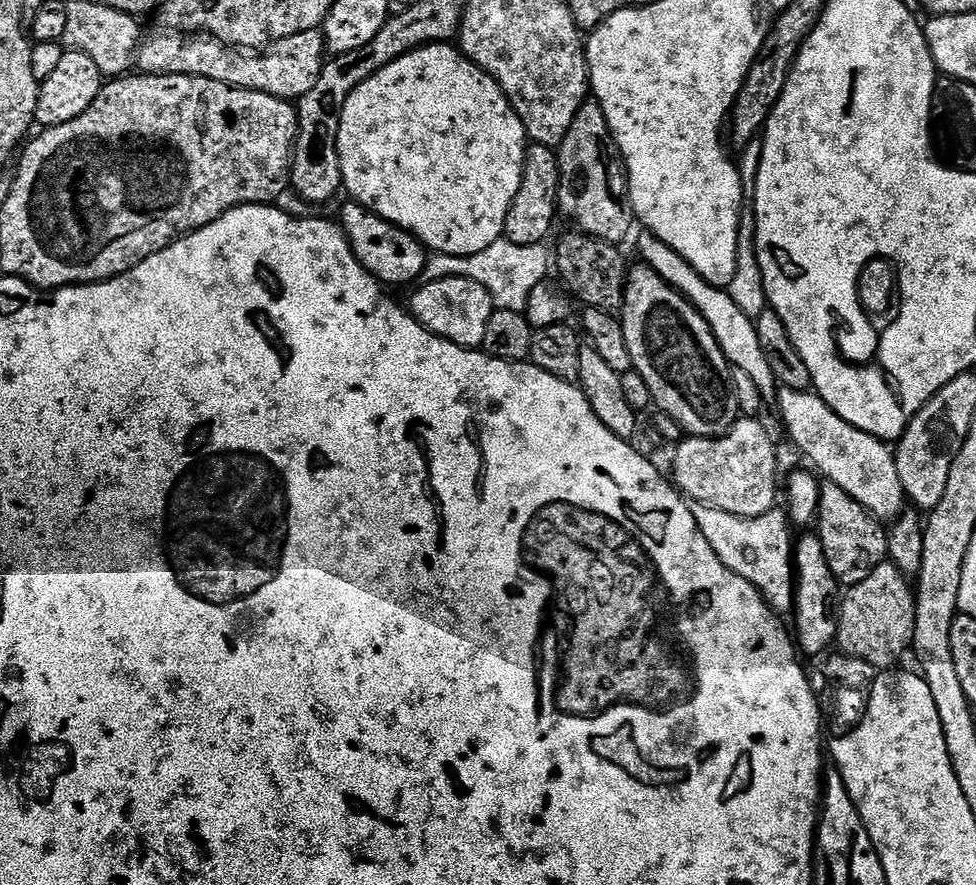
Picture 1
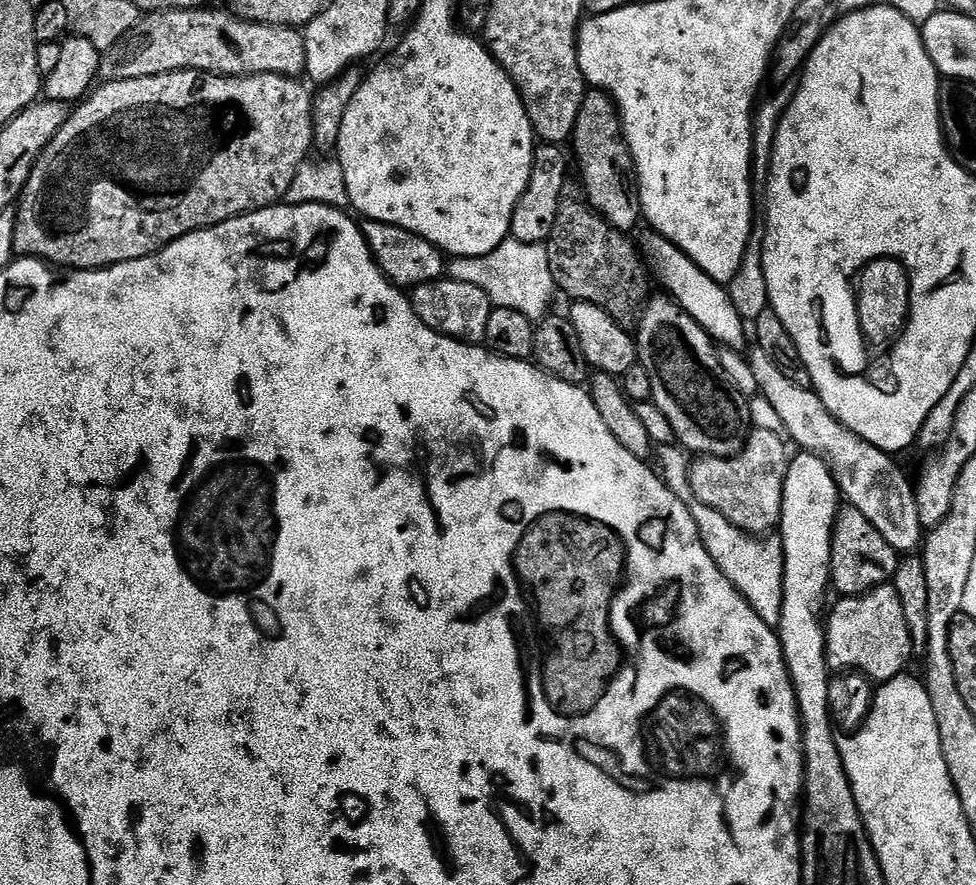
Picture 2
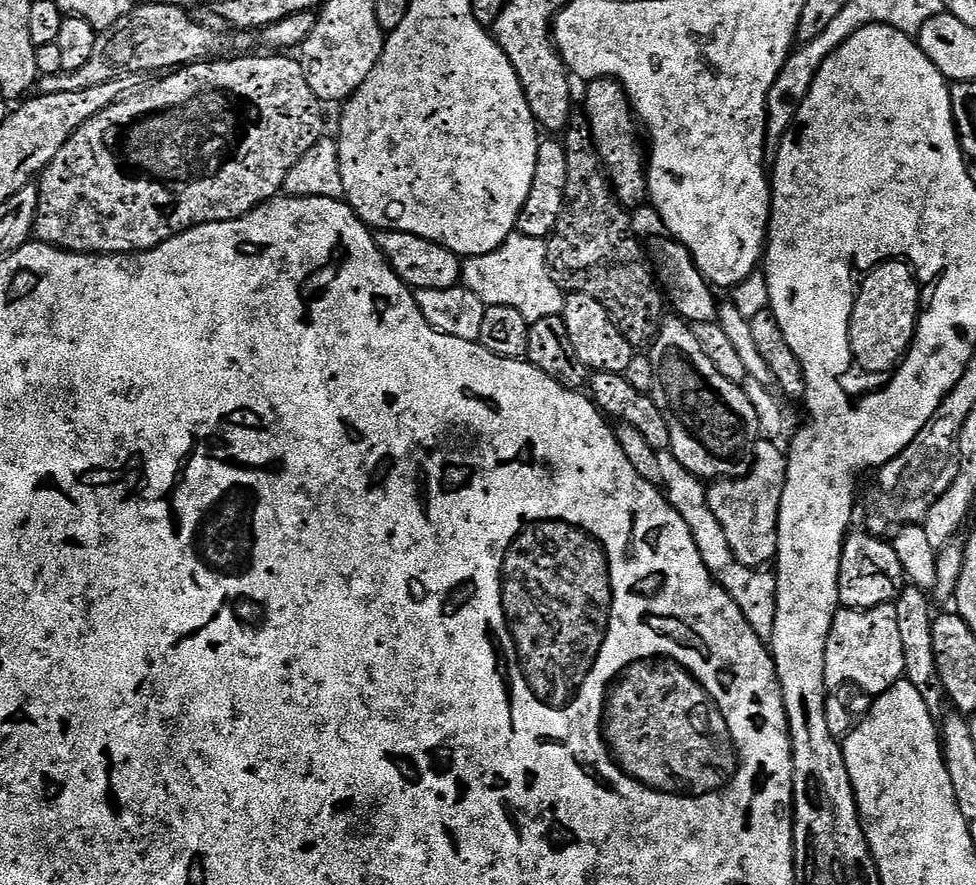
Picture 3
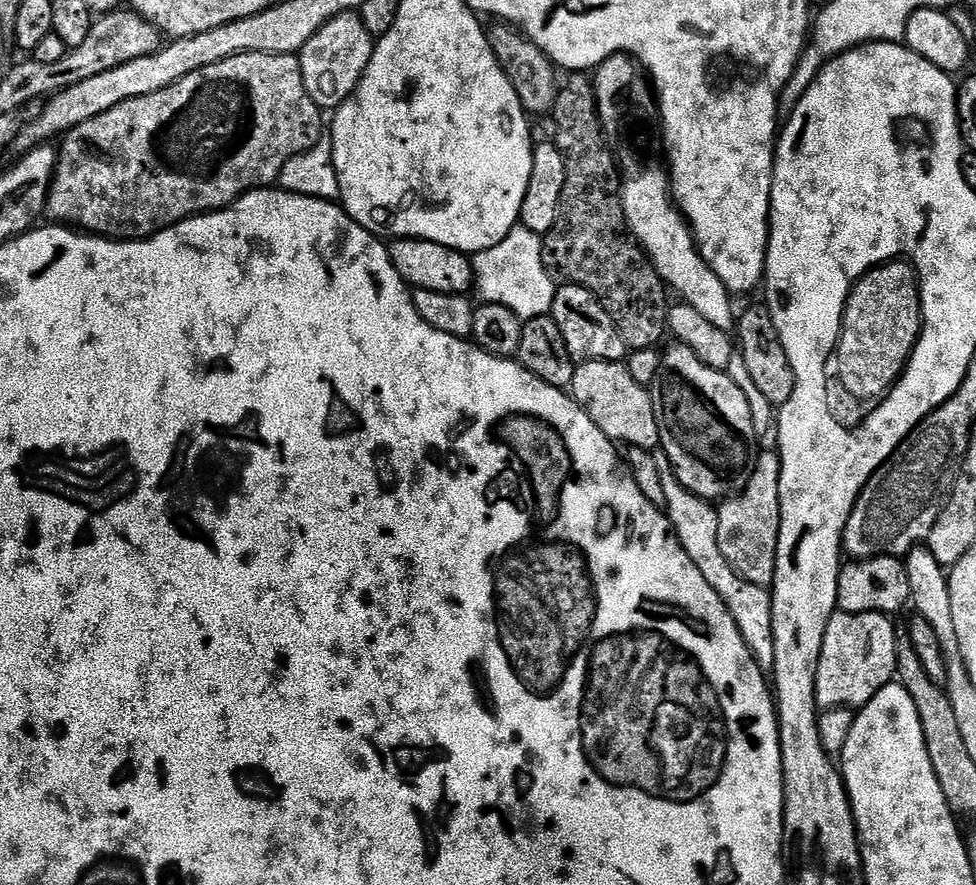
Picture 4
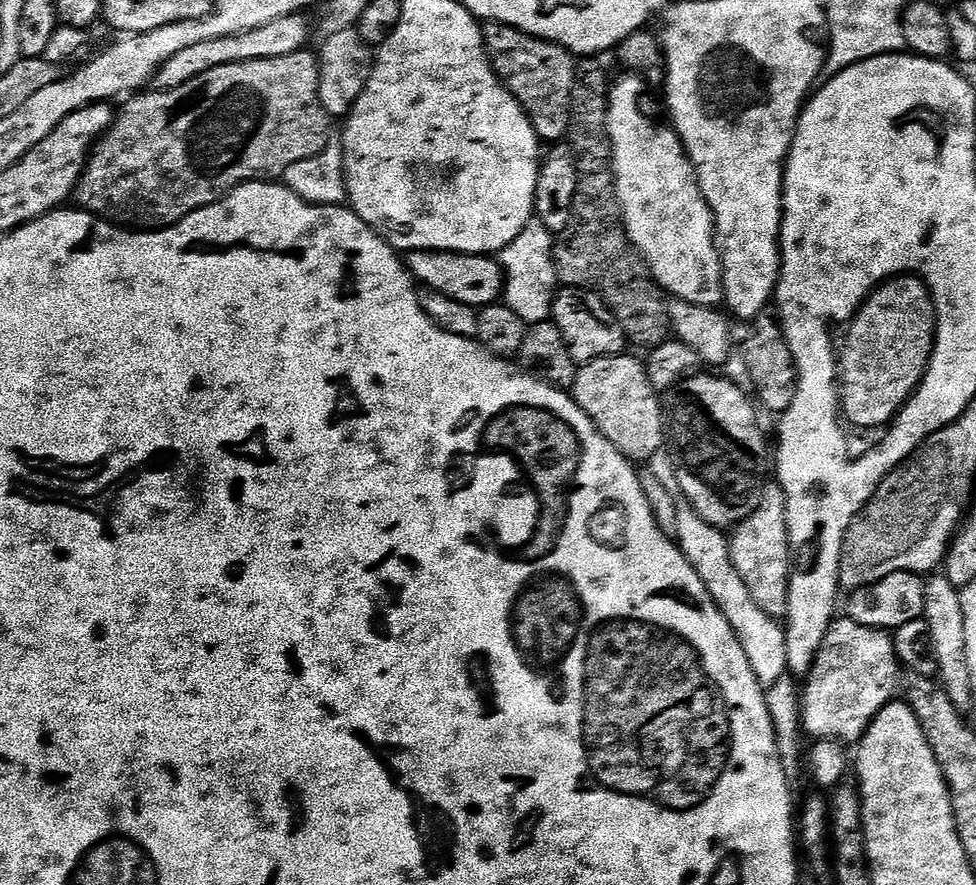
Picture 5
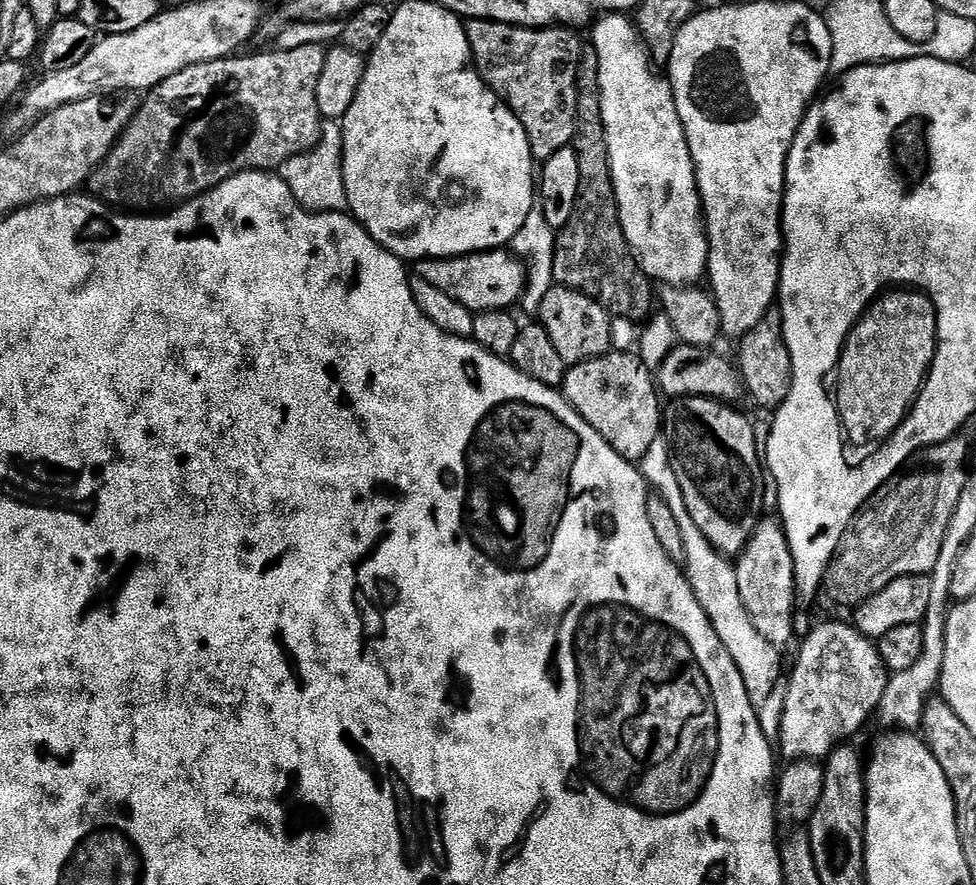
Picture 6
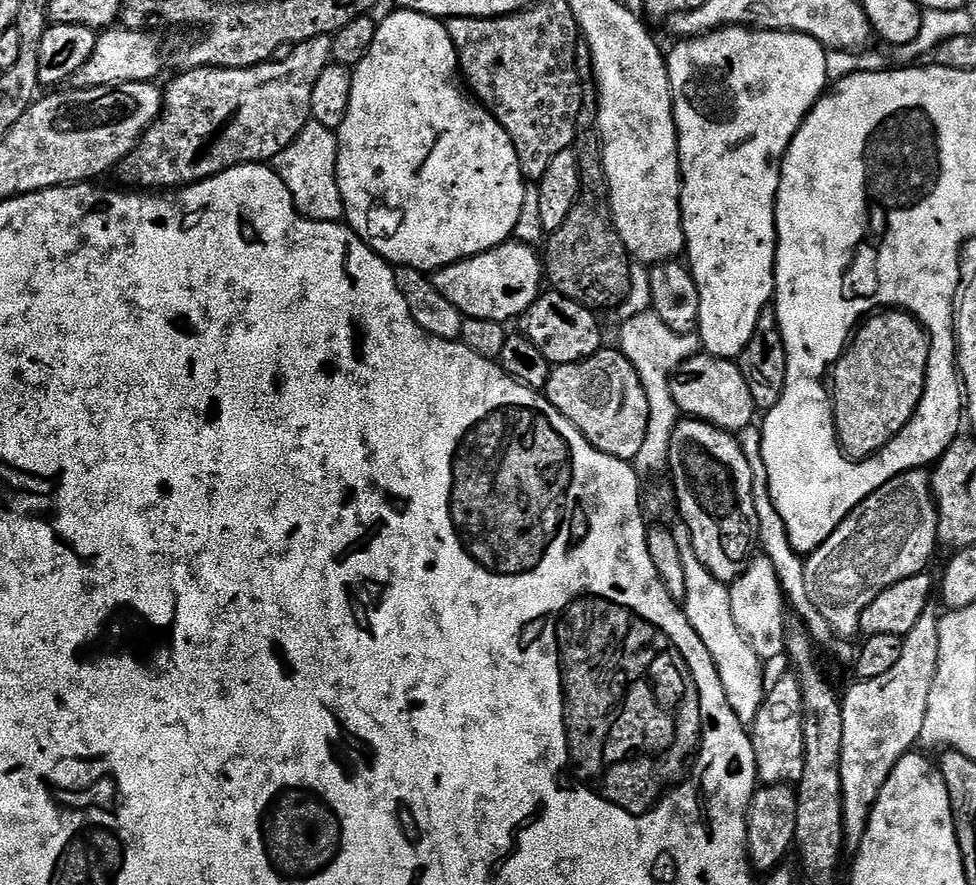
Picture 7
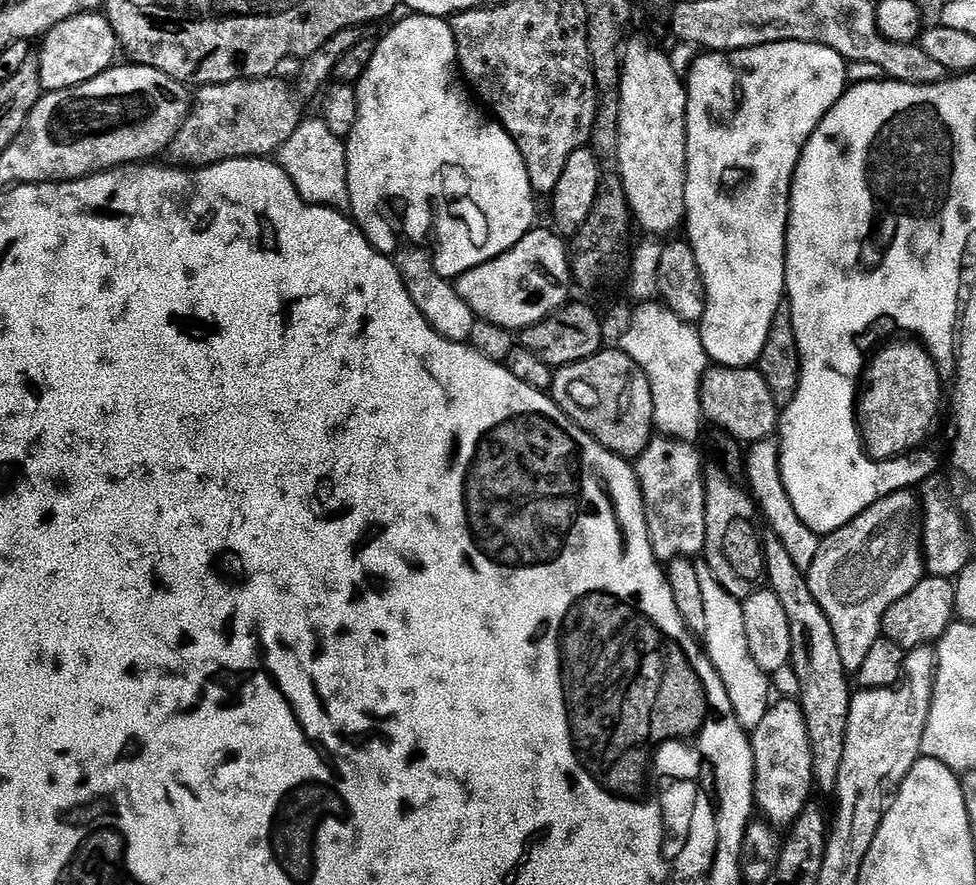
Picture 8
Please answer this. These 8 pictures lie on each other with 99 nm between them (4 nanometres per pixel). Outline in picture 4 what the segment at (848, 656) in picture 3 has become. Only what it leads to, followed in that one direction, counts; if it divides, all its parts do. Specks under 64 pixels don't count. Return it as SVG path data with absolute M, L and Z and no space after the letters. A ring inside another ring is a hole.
M836 611L826 626L822 654L816 667L816 703L821 709L859 710L886 685L893 683L898 672L898 643L893 617L883 612Z

